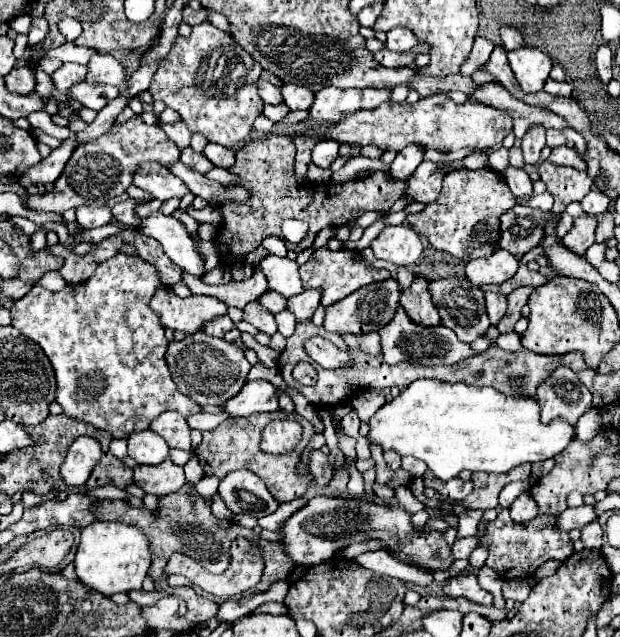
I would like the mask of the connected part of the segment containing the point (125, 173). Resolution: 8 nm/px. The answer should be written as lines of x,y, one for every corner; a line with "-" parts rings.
139,115
125,123
113,123
111,131
103,133
95,141
81,145
81,149
73,151
73,157
67,161
61,177
55,181
53,195
29,195
27,205
35,211
53,211
63,213
67,209
77,209
81,205
87,207
105,207
109,199
119,197
133,185
133,173
145,161
157,161
165,167
173,165
179,159
179,149
169,141
161,127
145,125

